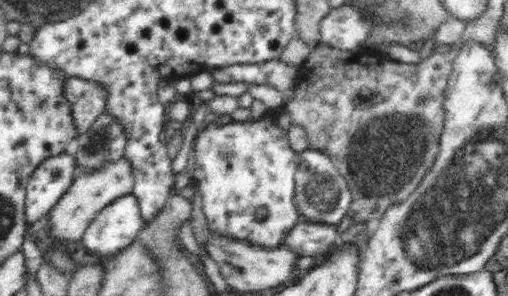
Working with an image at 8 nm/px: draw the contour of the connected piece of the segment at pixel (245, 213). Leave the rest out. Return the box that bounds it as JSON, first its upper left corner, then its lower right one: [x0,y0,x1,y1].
[192,112,305,249]

